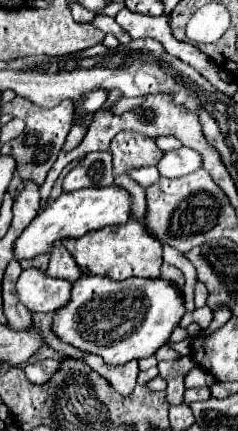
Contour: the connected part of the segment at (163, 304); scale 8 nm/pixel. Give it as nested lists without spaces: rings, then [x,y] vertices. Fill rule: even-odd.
[[[84,274],[72,284],[72,298],[68,306],[60,308],[54,316],[54,332],[64,342],[102,356],[108,364],[126,364],[130,360],[140,360],[152,356],[160,346],[168,344],[172,330],[180,324],[186,314],[182,292],[166,278],[156,278],[156,282],[148,282],[146,278],[126,278],[124,282],[112,282],[112,278],[96,278],[92,274]]]

